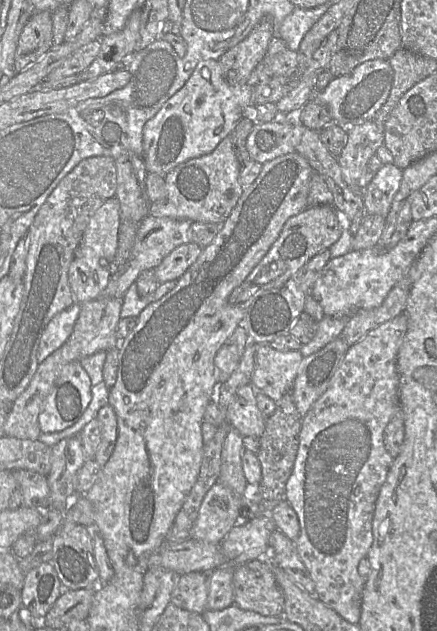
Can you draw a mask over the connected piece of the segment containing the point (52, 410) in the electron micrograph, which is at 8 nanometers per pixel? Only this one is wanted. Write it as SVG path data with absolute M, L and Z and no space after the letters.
M81 361L67 364L39 413L41 432L60 432L75 424L91 402L91 389L90 377Z

